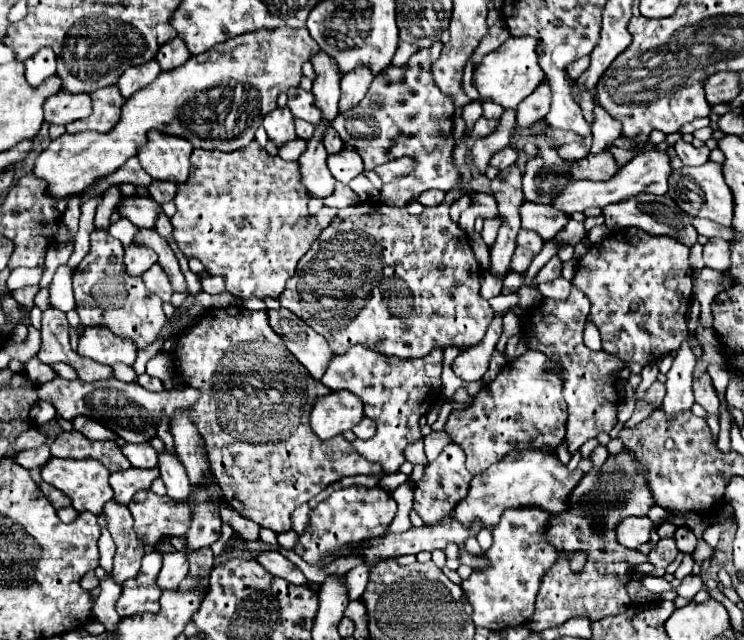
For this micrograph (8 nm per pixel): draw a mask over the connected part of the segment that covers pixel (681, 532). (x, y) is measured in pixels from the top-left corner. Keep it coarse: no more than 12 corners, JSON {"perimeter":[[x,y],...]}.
{"perimeter":[[687,528],[675,532],[677,550],[693,554],[697,538]]}

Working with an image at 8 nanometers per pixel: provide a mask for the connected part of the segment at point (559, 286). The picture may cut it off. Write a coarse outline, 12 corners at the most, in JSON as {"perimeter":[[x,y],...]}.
{"perimeter":[[565,278],[539,284],[543,298],[563,300],[569,296],[571,282]]}

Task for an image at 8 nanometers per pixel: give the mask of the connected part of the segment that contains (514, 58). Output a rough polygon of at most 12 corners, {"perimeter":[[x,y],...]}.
{"perimeter":[[509,36],[475,70],[479,94],[517,110],[543,82],[537,40]]}

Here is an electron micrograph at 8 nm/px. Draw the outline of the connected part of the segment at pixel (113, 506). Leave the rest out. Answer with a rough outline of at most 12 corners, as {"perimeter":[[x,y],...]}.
{"perimeter":[[125,504],[103,506],[117,546],[113,578],[121,584],[139,572],[145,554]]}

